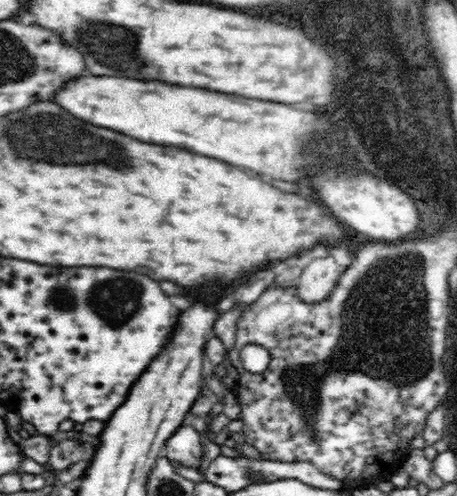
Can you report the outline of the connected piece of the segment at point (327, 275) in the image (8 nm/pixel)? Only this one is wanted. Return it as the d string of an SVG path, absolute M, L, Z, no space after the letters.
M330 254L312 260L302 270L297 288L299 297L307 303L322 302L332 292L332 278L338 278L340 270L344 268Z

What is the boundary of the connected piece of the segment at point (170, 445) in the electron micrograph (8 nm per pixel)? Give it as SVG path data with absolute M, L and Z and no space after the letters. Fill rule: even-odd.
M180 425L166 441L164 454L170 462L178 462L182 466L197 470L204 460L201 438L202 434L192 425Z

